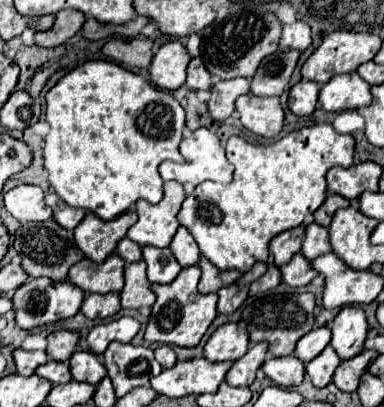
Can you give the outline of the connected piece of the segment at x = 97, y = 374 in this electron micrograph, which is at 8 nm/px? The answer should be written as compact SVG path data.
M91 351L73 353L73 357L69 359L69 367L71 367L71 377L75 381L83 381L91 385L97 385L107 375L105 365Z

